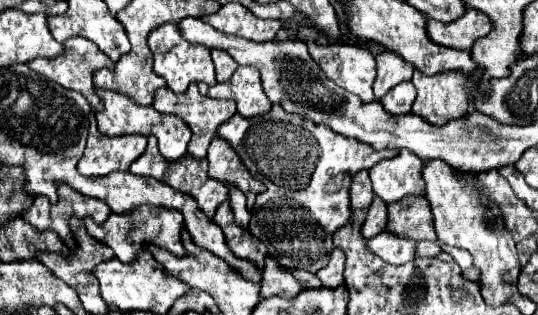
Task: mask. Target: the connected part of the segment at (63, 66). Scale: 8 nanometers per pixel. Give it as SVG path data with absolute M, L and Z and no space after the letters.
M70 38L64 44L64 54L60 54L56 58L36 58L36 60L28 62L28 66L34 72L40 72L42 76L46 76L48 80L52 80L52 82L56 82L56 84L60 84L68 90L80 92L96 112L100 110L100 98L98 98L98 94L94 90L94 84L92 84L94 72L100 70L100 68L114 68L112 60L108 60L108 56L104 52L100 52L96 44L92 44L90 40L84 40L84 38Z

